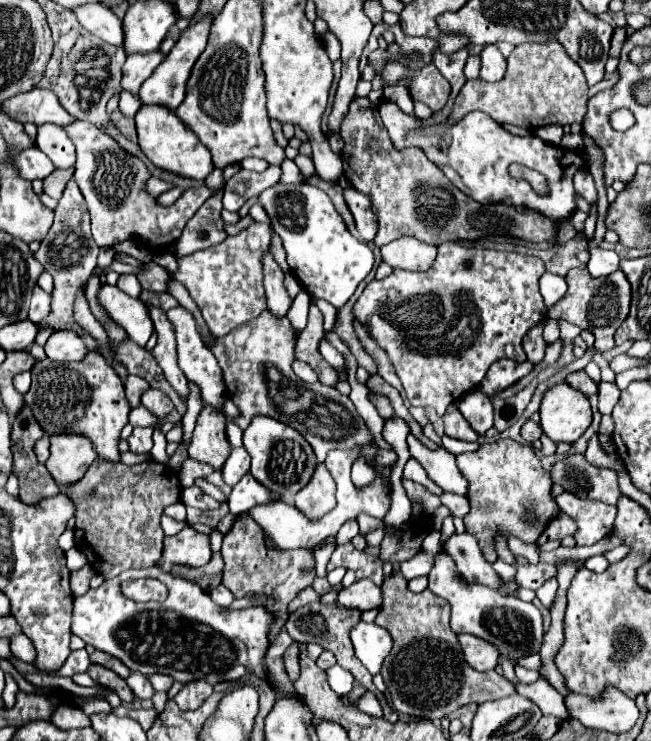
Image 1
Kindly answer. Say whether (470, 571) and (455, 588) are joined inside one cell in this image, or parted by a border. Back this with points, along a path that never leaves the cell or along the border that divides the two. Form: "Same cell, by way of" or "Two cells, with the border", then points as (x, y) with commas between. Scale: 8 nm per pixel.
Two cells, with the border (443, 551), (447, 552), (451, 559), (455, 561), (457, 571), (461, 574), (464, 582), (484, 585), (492, 590), (500, 591), (502, 594), (516, 596)

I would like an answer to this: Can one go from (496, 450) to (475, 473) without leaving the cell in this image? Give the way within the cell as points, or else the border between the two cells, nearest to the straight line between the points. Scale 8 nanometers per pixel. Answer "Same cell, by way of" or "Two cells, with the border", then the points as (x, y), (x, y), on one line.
Same cell, by way of (485, 461)

